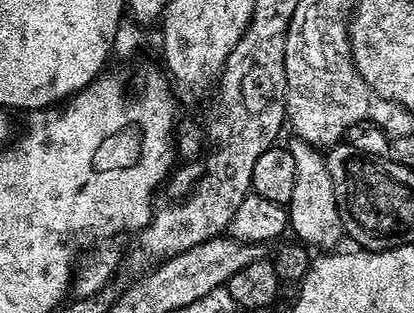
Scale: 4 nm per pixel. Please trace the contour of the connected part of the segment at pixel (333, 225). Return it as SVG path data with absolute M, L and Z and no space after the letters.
M298 138L289 147L293 154L293 166L297 166L297 183L293 186L293 198L289 205L289 228L309 248L336 249L339 239L344 239L343 223L339 217L337 194L333 194L333 178L329 178L326 155L318 147Z

